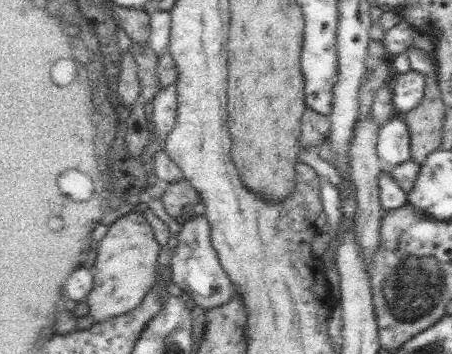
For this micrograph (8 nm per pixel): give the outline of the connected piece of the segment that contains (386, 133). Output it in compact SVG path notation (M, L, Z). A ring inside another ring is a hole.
M393 116L378 130L376 150L381 159L393 163L395 166L412 159L410 150L410 135L405 120Z

